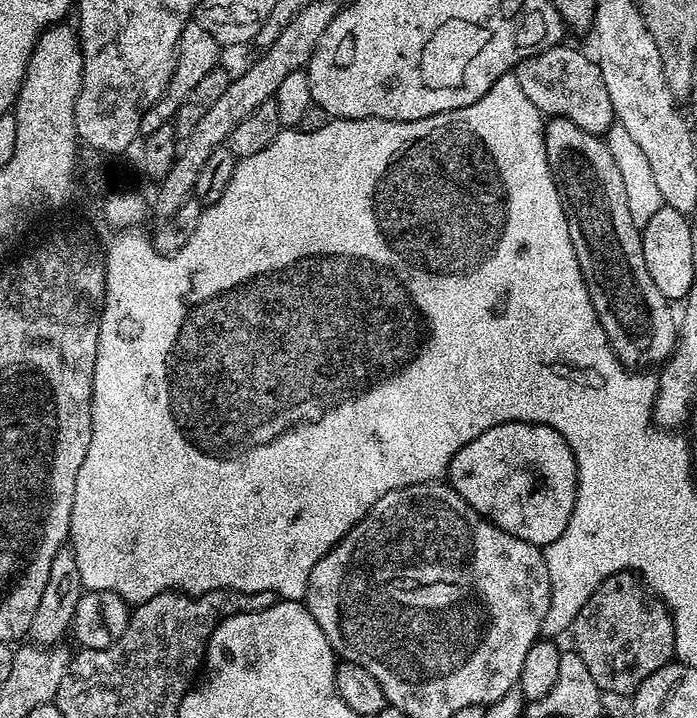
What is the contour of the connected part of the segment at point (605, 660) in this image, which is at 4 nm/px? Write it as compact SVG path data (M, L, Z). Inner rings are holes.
M619 572L613 576L605 576L604 581L590 594L586 606L576 612L570 622L572 632L571 647L586 662L594 682L598 682L601 693L613 692L616 696L631 697L650 674L662 670L673 663L676 655L676 631L672 621L672 613L667 604L659 596L646 587L643 580L634 572Z

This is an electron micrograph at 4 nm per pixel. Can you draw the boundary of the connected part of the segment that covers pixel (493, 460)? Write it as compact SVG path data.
M510 422L494 426L474 442L462 446L448 467L447 483L479 516L485 516L494 526L506 530L522 542L547 546L566 530L576 501L576 459L562 434L545 424Z

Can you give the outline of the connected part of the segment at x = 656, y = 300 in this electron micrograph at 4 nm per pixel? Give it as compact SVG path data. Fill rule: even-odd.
M554 116L544 125L544 149L566 214L570 242L608 344L629 370L663 365L676 347L678 320L646 270L641 229L630 218L625 183L606 140Z

